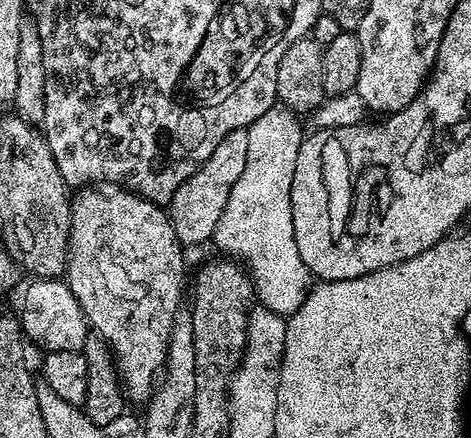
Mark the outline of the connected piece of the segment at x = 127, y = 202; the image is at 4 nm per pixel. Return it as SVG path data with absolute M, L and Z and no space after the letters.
M87 186L73 193L70 200L70 251L66 262L64 280L69 285L76 302L80 302L80 310L84 310L87 325L101 338L103 345L112 353L114 363L118 365L118 374L122 381L125 395L131 401L149 401L151 392L156 387L156 381L166 366L166 351L172 334L172 326L176 314L180 311L182 300L182 283L186 280L186 264L182 261L183 245L179 244L174 227L170 221L167 209L161 204L153 204L144 200L134 192L128 192L121 186Z

